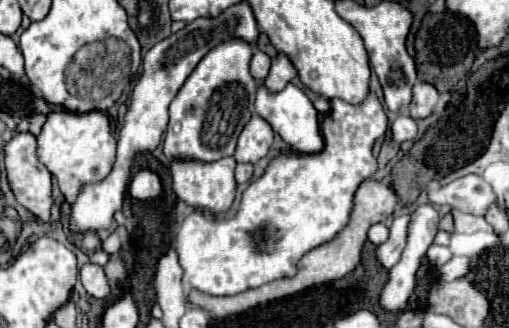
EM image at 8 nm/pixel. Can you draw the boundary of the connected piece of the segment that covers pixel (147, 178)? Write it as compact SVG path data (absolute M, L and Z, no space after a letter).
M139 171L129 185L129 195L141 201L161 195L161 181L153 171Z

